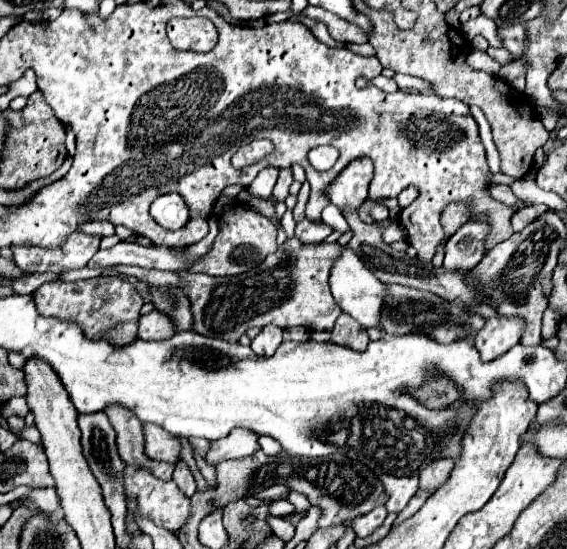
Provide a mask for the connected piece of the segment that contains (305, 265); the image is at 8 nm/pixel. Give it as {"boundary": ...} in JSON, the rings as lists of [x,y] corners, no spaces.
{"boundary":[[[294,237],[248,273],[234,277],[210,277],[186,271],[178,273],[184,283],[182,291],[190,299],[194,317],[192,329],[200,335],[216,335],[228,341],[238,341],[250,327],[264,327],[268,323],[282,329],[302,325],[310,331],[332,331],[342,309],[332,297],[328,277],[340,253],[342,247],[338,243],[304,245]]]}

